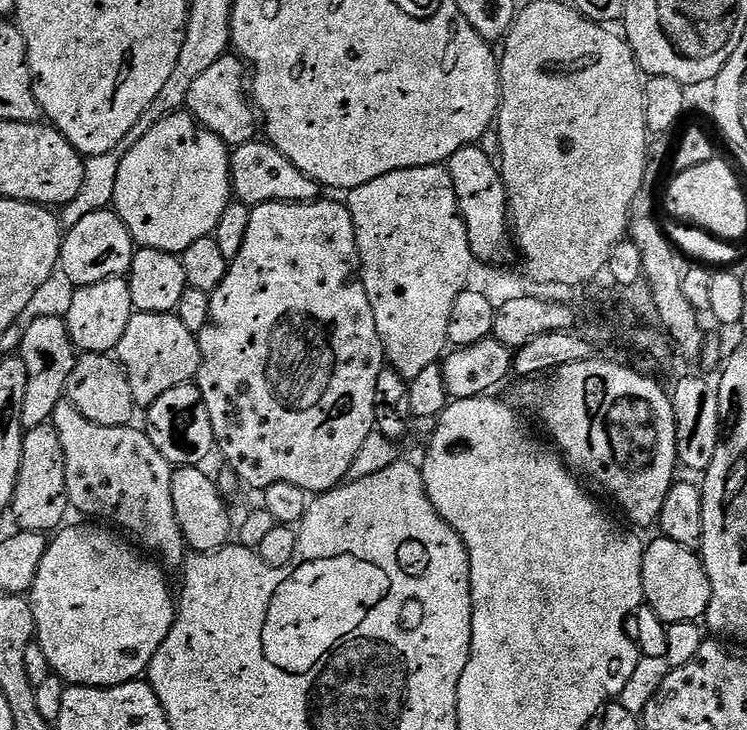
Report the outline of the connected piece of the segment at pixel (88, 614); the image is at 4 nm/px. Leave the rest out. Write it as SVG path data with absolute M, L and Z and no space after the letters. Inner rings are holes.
M96 522L84 523L88 524L61 527L48 541L48 549L38 566L30 593L36 640L42 646L53 673L65 685L113 688L141 679L147 673L154 654L158 654L158 646L166 642L174 626L178 604L174 592L168 589L165 569L155 559L140 560L139 554L123 540L125 537L111 527Z

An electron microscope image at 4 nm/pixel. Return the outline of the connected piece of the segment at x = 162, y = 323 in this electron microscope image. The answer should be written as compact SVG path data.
M166 312L133 314L130 326L126 326L126 334L122 334L122 342L118 342L115 355L120 367L128 374L130 390L140 406L154 403L158 398L162 398L162 394L166 394L166 390L174 390L174 386L193 383L200 373L200 341L197 333L186 330L186 326L182 326L176 315Z

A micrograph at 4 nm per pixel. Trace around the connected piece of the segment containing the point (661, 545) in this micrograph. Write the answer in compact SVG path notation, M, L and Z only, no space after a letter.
M657 538L644 550L642 562L642 586L647 607L658 614L665 624L699 621L707 613L712 601L710 578L704 569L704 561L693 549L673 540Z

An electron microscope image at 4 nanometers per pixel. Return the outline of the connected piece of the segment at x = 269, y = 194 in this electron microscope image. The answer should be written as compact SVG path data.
M263 139L238 144L231 149L232 190L241 204L255 206L266 202L310 202L321 199L322 189L314 178L302 174L286 154L282 154Z

